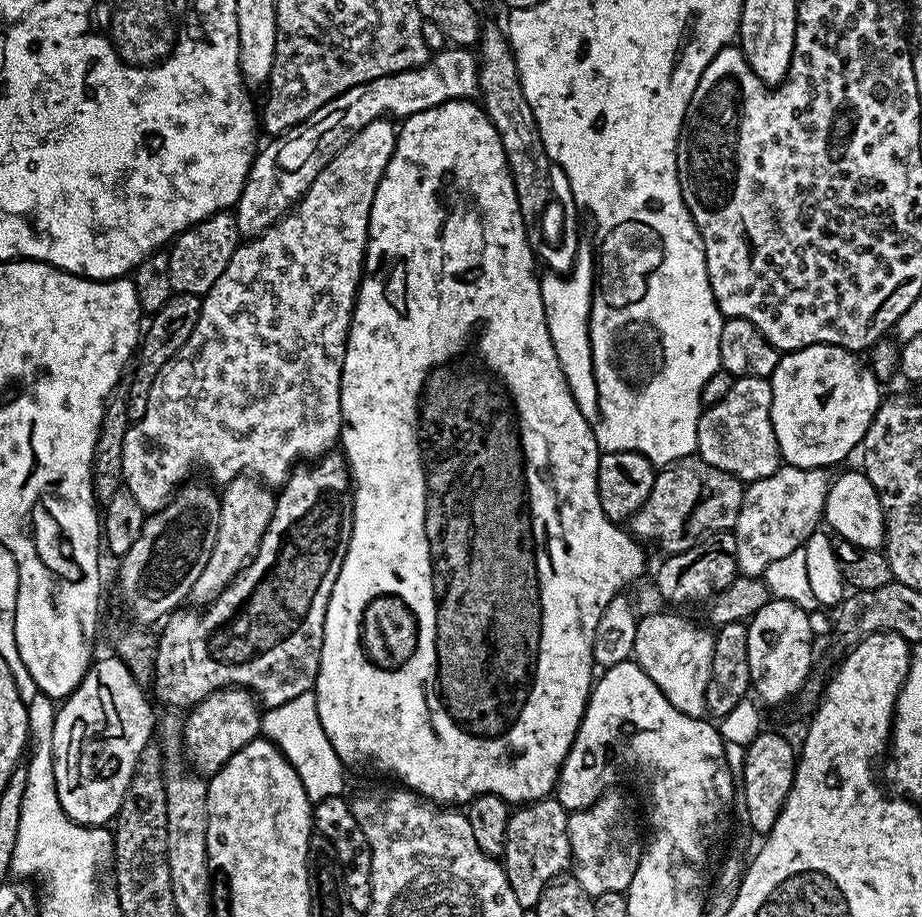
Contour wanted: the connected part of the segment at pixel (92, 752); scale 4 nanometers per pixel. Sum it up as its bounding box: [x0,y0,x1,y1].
[53,654,158,825]

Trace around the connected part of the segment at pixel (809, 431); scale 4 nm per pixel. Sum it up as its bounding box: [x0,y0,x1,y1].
[770,344,882,469]

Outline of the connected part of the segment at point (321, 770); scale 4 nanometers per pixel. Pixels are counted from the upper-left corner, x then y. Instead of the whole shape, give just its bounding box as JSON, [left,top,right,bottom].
[260,691,346,802]

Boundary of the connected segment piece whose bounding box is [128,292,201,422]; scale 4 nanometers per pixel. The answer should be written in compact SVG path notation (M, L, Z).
M181 292L173 294L147 321L146 327L142 332L142 339L138 344L138 359L135 361L136 373L133 374L132 380L128 384L128 418L129 421L135 422L146 414L146 402L150 398L152 383L156 381L156 375L164 369L165 364L169 364L178 354L178 350L190 338L194 326L198 326L198 314L200 313L201 297L194 294L182 294Z

